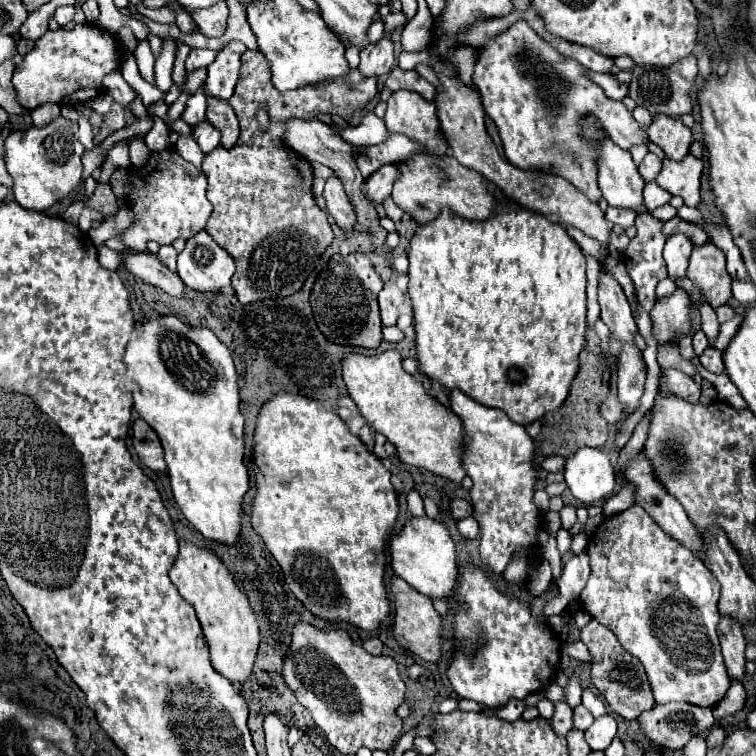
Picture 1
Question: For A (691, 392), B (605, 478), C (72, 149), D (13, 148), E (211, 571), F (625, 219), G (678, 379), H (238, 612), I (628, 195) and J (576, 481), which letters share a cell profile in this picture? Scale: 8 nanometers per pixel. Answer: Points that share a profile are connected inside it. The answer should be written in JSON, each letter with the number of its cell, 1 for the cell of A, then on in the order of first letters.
{"A":1,"B":2,"C":3,"D":3,"E":4,"F":5,"G":1,"H":4,"I":6,"J":2}

